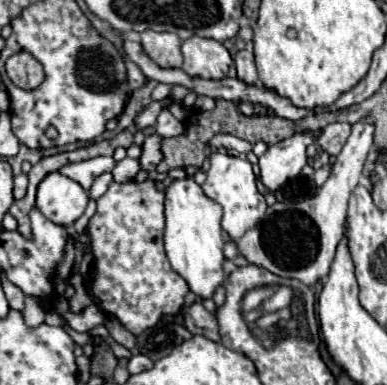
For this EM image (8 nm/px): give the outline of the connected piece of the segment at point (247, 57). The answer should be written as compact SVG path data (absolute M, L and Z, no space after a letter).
M239 50L235 56L235 68L237 68L237 78L243 80L245 84L257 82L257 68L255 68L255 60L253 60L253 52Z

